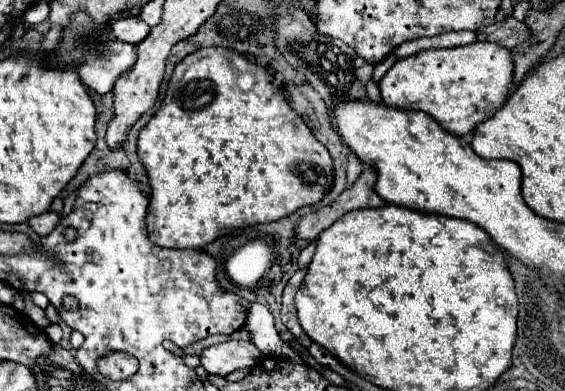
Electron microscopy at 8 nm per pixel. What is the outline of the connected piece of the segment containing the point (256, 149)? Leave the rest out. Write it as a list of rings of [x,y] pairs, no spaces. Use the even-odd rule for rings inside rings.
[[[208,47],[208,49],[198,49],[184,57],[174,69],[174,75],[168,83],[166,97],[162,101],[162,107],[156,111],[156,115],[150,119],[150,123],[140,131],[138,135],[138,157],[140,163],[144,165],[148,173],[148,183],[150,183],[150,205],[148,205],[148,237],[152,243],[158,247],[168,247],[168,249],[202,249],[208,243],[212,243],[218,237],[218,227],[224,229],[240,229],[240,227],[250,227],[258,223],[270,223],[278,221],[300,207],[314,205],[318,203],[330,189],[332,185],[332,157],[328,149],[314,137],[314,133],[306,127],[304,119],[288,105],[286,97],[270,83],[270,75],[264,67],[248,61],[244,55],[224,49],[224,47]]]

